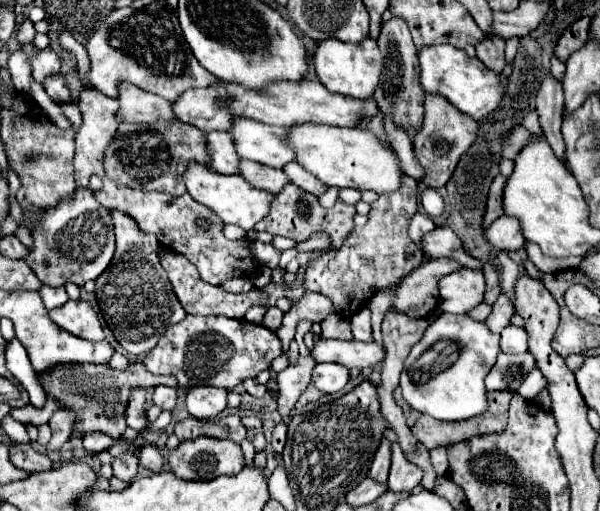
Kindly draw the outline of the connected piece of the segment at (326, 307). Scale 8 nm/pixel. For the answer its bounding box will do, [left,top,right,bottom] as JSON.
[277,292,335,352]

